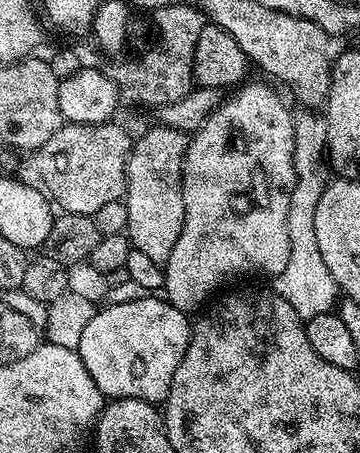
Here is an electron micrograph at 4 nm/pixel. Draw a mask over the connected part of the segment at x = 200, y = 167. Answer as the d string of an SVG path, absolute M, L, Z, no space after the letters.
M252 81L237 86L217 111L207 117L206 122L189 138L186 156L182 159L184 227L172 255L168 255L164 263L164 297L187 315L193 314L193 309L201 310L229 277L273 279L284 271L284 267L288 267L288 207L295 178L295 114L290 113L289 107L274 94L273 84L261 85Z

